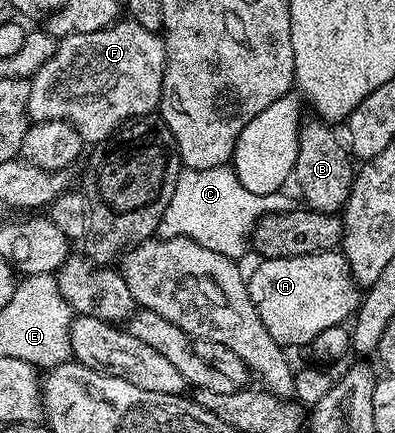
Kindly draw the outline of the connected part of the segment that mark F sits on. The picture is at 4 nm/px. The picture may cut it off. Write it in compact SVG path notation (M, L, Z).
M119 20L100 32L80 32L58 42L52 60L29 79L30 95L26 113L34 122L64 120L80 132L83 143L101 144L120 126L141 119L159 109L162 101L162 81L166 67L166 44L155 31L140 28L132 20Z

